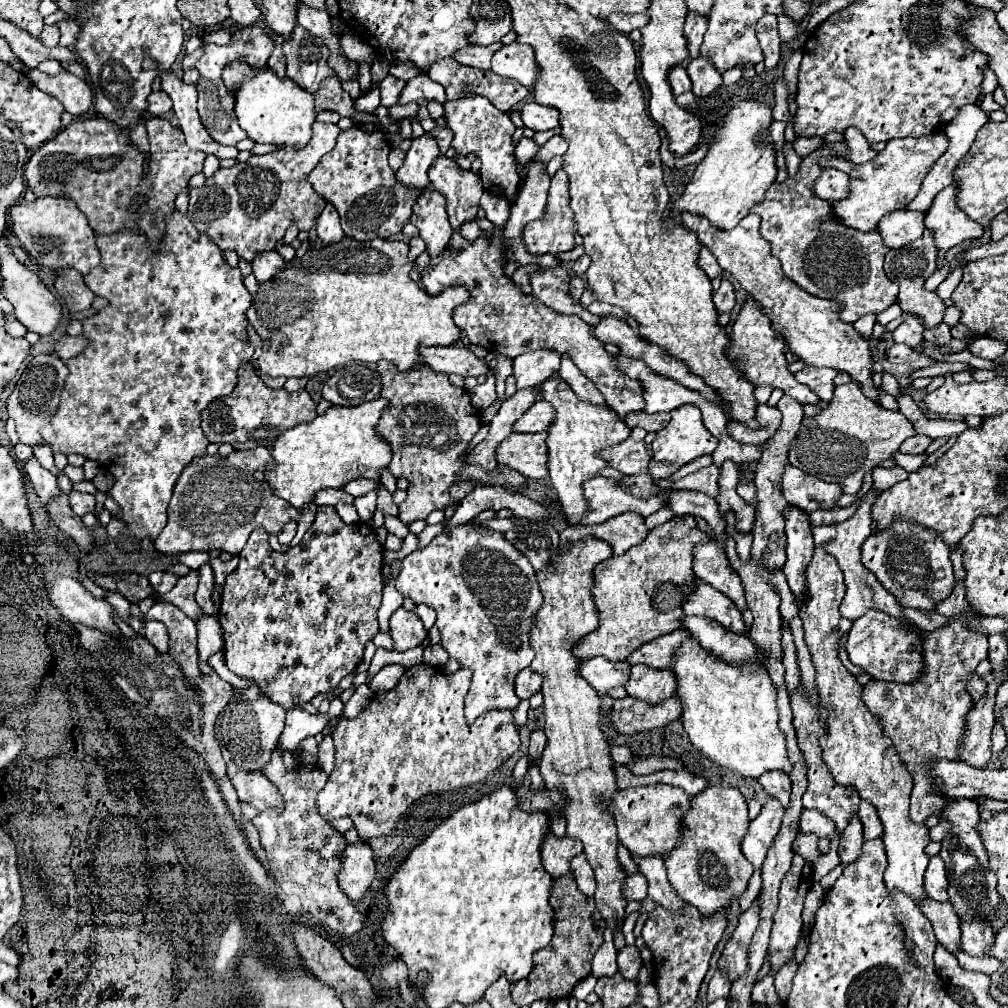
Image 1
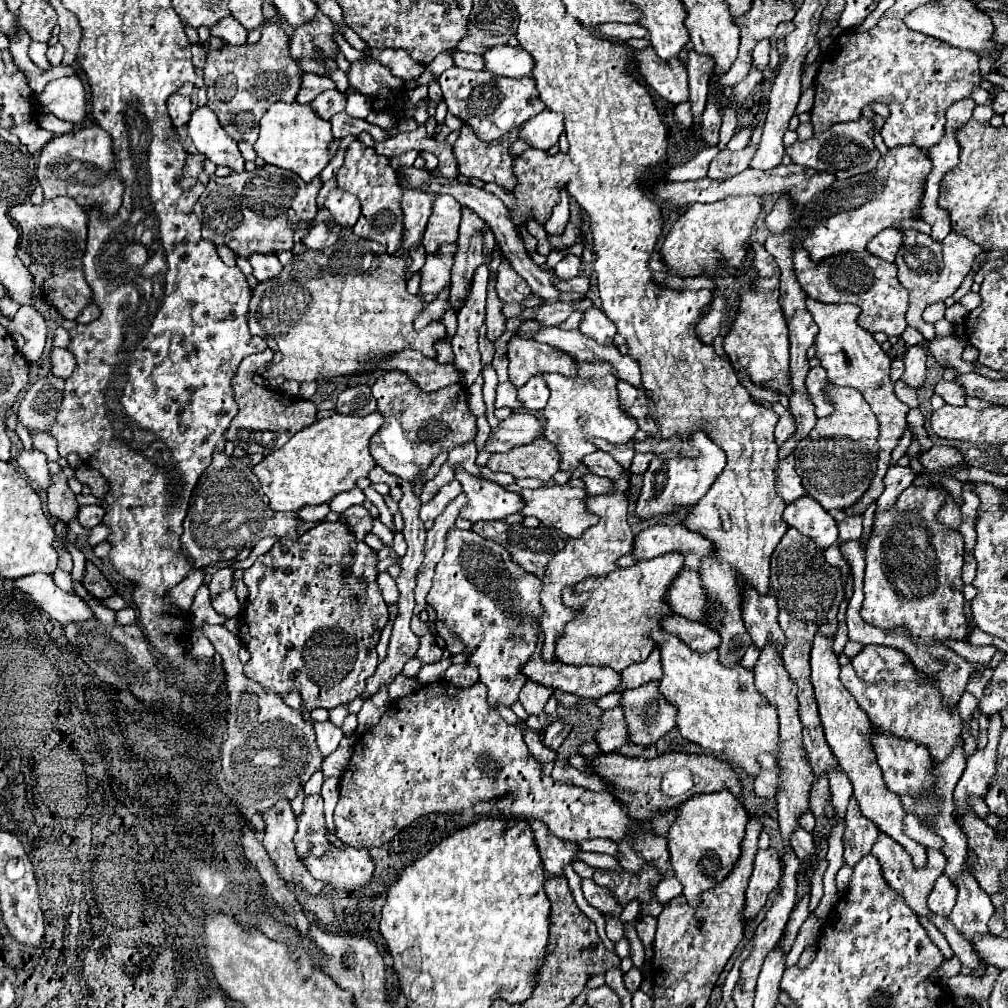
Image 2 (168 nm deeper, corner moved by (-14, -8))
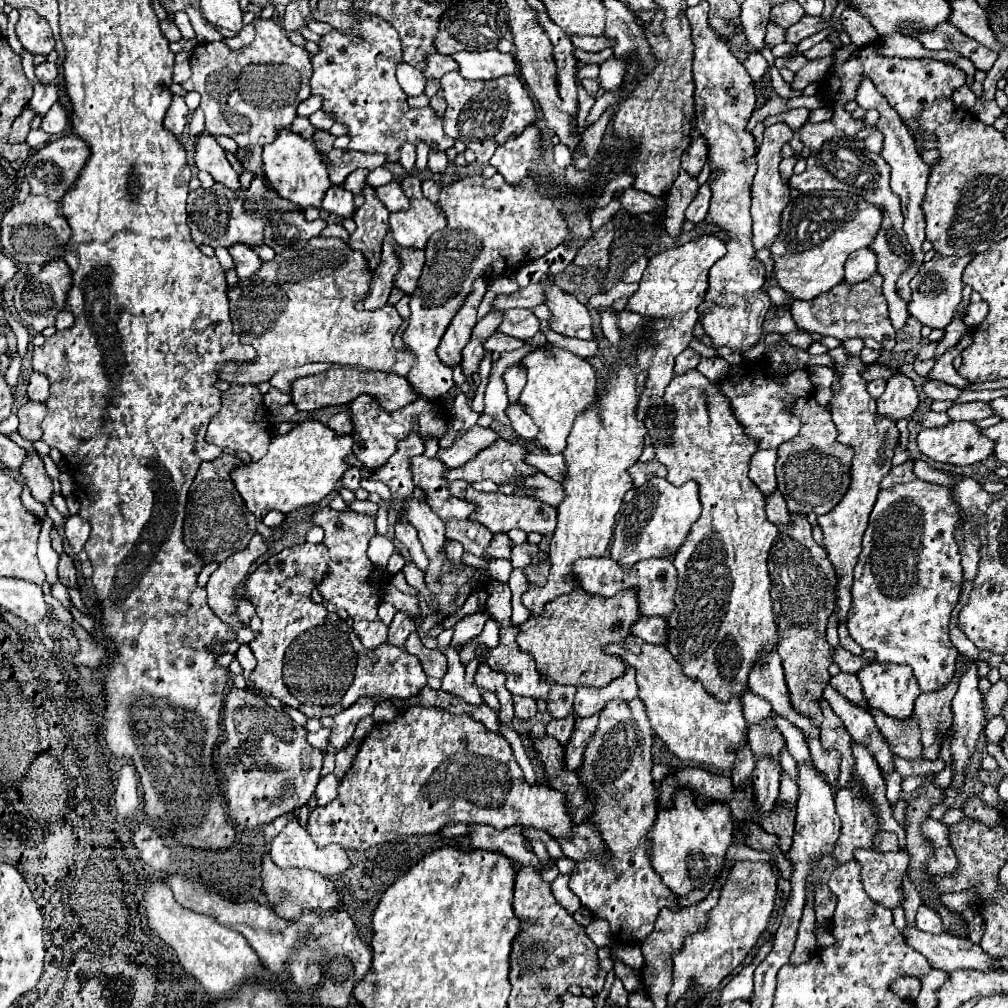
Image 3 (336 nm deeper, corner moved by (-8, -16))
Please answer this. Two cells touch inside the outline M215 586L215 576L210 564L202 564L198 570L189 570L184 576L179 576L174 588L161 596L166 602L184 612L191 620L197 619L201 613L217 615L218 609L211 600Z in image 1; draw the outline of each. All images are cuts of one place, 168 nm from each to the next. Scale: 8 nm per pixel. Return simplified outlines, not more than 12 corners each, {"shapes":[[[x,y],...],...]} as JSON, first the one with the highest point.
{"shapes":[[[210,564],[199,568],[195,600],[201,613],[217,615],[211,600],[215,576]],[[200,571],[179,576],[161,596],[191,620],[201,615],[195,594]]]}

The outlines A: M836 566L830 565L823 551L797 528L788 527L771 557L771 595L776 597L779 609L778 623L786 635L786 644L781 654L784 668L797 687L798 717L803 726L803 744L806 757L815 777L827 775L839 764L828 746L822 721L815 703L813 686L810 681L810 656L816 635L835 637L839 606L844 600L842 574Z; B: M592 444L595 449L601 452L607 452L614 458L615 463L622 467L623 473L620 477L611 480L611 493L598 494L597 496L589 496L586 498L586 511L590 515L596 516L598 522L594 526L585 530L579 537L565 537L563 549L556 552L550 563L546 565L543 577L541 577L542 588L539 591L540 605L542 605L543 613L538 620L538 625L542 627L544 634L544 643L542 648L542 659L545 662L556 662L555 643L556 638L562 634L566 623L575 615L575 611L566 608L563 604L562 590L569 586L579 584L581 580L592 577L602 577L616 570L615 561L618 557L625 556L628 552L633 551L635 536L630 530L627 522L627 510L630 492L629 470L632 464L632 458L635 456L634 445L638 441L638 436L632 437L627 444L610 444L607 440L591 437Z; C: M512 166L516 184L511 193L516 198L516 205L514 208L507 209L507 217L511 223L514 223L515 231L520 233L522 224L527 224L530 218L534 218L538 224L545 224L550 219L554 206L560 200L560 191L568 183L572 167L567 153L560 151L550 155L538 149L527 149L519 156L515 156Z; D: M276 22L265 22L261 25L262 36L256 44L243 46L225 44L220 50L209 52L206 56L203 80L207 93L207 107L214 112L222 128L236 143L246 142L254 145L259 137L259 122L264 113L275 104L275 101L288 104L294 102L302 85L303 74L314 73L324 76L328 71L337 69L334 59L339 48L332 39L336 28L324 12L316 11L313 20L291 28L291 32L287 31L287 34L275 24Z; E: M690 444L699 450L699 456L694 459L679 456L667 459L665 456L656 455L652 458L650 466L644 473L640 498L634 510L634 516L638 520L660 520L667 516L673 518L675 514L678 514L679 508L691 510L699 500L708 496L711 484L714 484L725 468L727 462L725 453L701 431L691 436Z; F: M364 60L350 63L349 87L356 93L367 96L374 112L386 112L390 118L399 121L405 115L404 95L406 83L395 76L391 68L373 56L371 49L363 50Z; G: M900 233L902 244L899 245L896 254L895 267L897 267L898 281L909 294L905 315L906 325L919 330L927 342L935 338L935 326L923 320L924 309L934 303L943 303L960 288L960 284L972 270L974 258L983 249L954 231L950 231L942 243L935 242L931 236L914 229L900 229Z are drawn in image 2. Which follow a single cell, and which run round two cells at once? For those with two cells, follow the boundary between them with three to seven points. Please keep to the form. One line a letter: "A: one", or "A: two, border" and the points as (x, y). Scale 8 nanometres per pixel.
A: one
B: one
C: one
D: two, border (290, 32), (289, 53), (304, 73)
E: one
F: one
G: two, border (941, 243), (942, 265), (937, 278), (921, 296), (921, 299), (927, 305)

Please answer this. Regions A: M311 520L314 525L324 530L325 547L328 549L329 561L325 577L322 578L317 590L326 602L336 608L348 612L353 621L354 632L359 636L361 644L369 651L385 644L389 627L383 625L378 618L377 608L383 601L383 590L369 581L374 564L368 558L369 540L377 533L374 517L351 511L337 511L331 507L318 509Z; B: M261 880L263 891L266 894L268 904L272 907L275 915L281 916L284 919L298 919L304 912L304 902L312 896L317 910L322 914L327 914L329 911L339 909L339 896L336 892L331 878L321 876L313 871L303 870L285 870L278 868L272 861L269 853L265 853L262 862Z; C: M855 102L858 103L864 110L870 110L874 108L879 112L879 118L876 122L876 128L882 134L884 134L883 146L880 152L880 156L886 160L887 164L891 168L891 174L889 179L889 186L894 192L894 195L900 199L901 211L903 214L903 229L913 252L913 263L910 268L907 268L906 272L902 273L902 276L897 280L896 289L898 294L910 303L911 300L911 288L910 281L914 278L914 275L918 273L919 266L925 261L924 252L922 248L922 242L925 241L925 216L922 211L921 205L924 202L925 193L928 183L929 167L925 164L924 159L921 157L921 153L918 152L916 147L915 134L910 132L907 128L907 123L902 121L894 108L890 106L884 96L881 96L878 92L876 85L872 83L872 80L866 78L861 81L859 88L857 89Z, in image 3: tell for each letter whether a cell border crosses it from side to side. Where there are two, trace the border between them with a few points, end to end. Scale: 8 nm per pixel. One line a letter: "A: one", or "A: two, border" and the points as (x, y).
A: one
B: one
C: one

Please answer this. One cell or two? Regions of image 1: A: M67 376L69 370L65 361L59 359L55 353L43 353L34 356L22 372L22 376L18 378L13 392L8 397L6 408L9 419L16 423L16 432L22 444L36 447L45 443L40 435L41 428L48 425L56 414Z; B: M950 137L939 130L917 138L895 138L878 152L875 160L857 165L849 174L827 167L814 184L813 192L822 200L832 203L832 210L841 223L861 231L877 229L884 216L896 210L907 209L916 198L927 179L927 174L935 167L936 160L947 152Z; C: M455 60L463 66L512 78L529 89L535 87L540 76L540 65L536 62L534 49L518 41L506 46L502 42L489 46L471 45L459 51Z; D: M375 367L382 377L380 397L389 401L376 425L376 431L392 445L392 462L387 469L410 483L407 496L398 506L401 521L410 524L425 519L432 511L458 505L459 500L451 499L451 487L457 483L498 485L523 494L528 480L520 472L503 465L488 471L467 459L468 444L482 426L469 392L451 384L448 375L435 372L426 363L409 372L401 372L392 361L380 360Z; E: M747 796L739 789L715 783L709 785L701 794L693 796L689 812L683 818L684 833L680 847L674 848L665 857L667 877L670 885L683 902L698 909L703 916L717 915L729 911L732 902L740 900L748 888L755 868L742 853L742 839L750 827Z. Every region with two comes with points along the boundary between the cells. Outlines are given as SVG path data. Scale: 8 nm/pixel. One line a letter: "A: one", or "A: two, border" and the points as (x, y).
A: one
B: two, border (849, 174), (850, 193), (846, 198), (832, 203)
C: two, border (504, 45), (490, 58), (491, 70)
D: one
E: one

